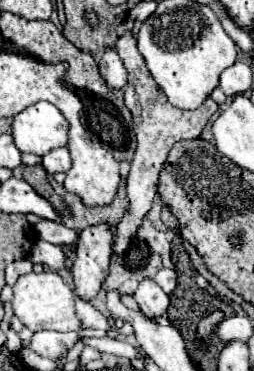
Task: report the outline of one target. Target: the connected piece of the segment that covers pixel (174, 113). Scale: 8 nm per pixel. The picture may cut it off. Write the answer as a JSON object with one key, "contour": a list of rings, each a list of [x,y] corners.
{"contour":[[[132,31],[124,33],[116,41],[114,49],[118,51],[118,55],[124,61],[124,67],[128,71],[128,85],[126,85],[126,93],[124,93],[124,103],[132,113],[134,133],[136,133],[136,139],[138,139],[138,147],[136,147],[134,159],[132,159],[132,167],[130,167],[130,173],[126,177],[126,183],[128,183],[126,191],[128,191],[130,205],[128,205],[122,221],[118,223],[116,237],[114,237],[114,255],[122,257],[122,255],[126,255],[130,245],[134,243],[136,231],[142,227],[142,221],[144,221],[146,213],[152,207],[152,201],[154,201],[154,197],[158,193],[156,191],[158,175],[160,175],[160,171],[162,171],[162,167],[166,163],[166,157],[168,157],[172,145],[176,141],[182,141],[182,139],[198,139],[200,133],[204,131],[204,127],[208,125],[208,121],[212,119],[212,115],[218,111],[218,103],[208,97],[194,111],[174,107],[168,101],[168,97],[162,93],[162,89],[156,85],[156,81],[152,79],[152,75],[150,75],[150,71],[148,71],[148,67],[144,63],[144,57],[138,51],[138,43],[136,43],[136,37],[134,37]]]}

